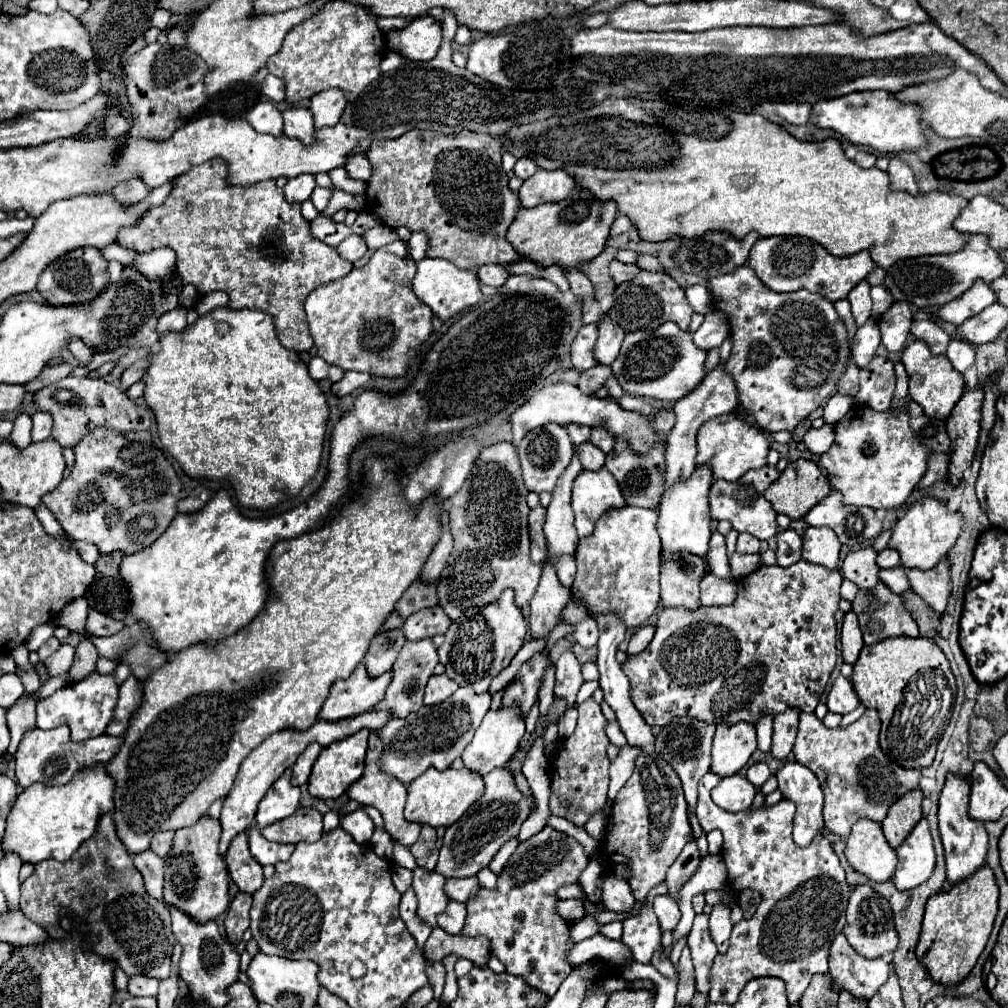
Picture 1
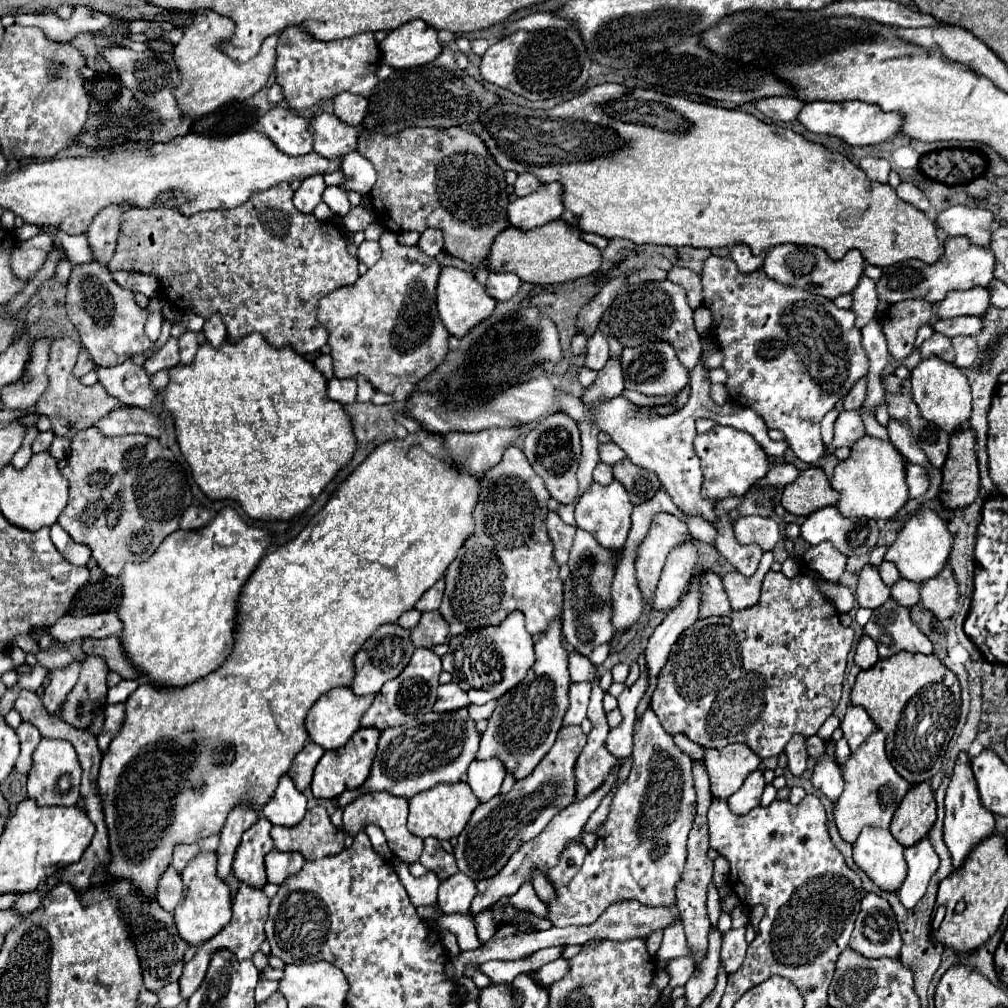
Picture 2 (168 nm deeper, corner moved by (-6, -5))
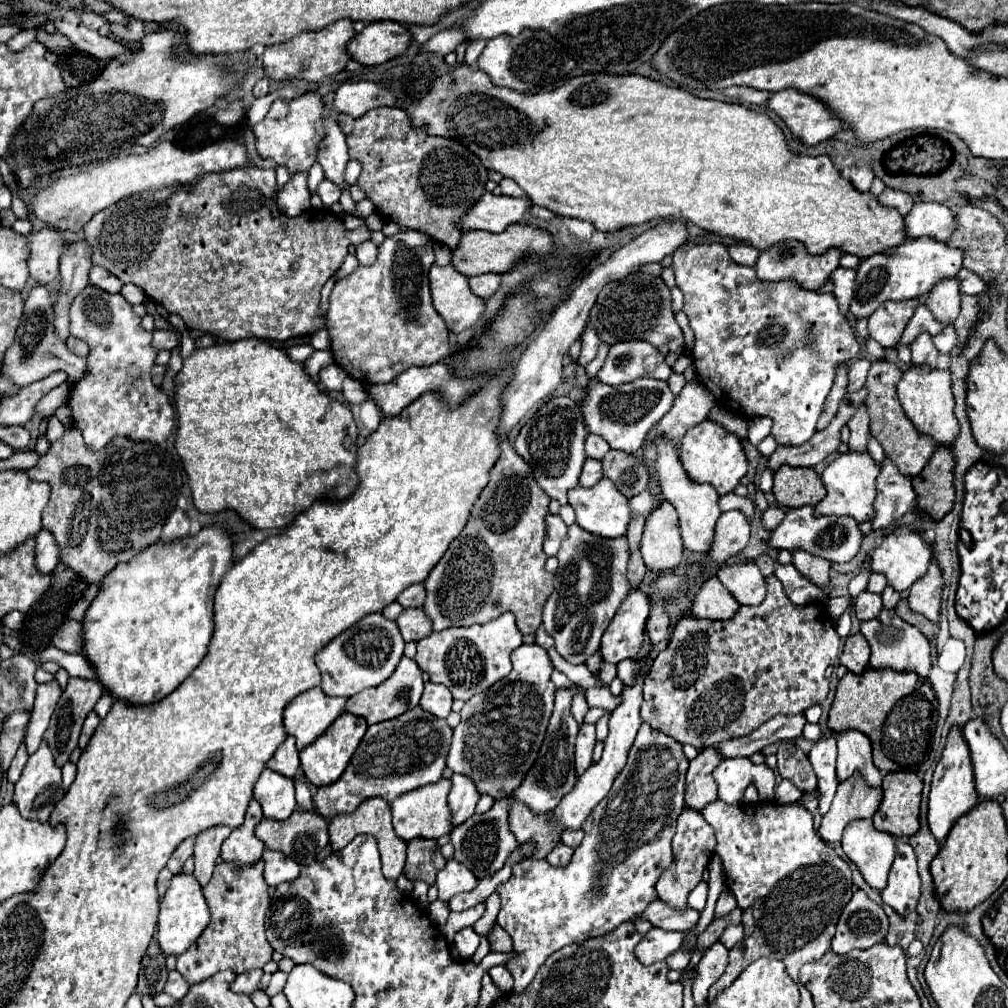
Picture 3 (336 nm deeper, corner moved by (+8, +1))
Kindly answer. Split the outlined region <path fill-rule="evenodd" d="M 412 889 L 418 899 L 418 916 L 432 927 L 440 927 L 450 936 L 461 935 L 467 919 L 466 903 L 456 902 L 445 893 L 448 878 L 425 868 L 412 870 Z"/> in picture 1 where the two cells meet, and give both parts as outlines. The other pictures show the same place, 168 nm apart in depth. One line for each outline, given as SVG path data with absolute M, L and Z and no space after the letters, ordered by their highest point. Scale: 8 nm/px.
M425 868L412 870L414 880L412 889L418 899L418 916L432 927L438 927L437 916L446 910L450 898L444 887L448 878Z
M450 899L446 910L437 916L437 923L438 927L445 930L447 935L457 936L461 935L466 919L466 903L456 902L456 899Z

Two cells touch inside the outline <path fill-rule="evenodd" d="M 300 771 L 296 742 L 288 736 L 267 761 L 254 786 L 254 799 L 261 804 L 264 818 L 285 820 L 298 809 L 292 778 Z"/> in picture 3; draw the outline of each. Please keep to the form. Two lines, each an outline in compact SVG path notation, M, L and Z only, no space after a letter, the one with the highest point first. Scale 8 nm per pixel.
M293 737L285 738L285 741L273 753L273 757L270 757L267 761L266 768L289 778L293 778L300 773L299 751Z
M268 768L257 778L254 799L261 804L266 819L285 820L298 809L294 780Z

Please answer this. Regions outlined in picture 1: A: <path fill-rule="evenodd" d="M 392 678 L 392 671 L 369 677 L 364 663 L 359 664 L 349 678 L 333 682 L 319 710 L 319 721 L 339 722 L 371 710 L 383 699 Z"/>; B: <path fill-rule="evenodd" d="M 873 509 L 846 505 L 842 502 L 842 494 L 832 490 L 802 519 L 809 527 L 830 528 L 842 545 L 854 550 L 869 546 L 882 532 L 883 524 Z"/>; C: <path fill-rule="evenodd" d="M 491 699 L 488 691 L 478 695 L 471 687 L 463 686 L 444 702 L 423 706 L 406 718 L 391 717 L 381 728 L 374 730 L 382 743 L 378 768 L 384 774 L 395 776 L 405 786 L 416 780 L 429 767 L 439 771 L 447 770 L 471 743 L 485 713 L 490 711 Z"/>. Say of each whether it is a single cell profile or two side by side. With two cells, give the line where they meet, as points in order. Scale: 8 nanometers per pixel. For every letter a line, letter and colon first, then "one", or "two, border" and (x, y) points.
A: one
B: one
C: one

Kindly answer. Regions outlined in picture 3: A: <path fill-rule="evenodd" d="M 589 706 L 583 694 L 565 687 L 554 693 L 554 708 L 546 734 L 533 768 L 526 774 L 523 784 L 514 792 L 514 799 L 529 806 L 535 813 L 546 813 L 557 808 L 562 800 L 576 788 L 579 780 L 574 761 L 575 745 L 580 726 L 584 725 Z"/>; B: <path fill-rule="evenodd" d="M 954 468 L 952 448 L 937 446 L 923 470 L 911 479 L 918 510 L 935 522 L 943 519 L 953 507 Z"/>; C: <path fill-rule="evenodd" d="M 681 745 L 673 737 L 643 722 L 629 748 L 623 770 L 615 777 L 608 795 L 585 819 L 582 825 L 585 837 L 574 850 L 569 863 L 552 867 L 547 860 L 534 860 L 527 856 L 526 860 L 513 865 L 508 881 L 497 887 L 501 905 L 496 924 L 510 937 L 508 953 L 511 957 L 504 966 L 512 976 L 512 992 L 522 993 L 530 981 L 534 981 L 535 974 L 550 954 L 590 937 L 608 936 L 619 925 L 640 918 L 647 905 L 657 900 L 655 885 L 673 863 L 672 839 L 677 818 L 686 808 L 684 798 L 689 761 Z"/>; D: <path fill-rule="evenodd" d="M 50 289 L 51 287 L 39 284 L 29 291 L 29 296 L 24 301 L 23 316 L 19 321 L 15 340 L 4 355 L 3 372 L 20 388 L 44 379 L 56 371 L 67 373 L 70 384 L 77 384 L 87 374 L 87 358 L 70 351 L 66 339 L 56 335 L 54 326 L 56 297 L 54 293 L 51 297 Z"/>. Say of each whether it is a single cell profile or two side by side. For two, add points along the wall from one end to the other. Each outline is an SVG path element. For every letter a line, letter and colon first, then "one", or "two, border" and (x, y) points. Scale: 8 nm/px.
A: two, border (578, 695), (571, 701), (570, 709), (572, 716), (579, 726)
B: one
C: one
D: one

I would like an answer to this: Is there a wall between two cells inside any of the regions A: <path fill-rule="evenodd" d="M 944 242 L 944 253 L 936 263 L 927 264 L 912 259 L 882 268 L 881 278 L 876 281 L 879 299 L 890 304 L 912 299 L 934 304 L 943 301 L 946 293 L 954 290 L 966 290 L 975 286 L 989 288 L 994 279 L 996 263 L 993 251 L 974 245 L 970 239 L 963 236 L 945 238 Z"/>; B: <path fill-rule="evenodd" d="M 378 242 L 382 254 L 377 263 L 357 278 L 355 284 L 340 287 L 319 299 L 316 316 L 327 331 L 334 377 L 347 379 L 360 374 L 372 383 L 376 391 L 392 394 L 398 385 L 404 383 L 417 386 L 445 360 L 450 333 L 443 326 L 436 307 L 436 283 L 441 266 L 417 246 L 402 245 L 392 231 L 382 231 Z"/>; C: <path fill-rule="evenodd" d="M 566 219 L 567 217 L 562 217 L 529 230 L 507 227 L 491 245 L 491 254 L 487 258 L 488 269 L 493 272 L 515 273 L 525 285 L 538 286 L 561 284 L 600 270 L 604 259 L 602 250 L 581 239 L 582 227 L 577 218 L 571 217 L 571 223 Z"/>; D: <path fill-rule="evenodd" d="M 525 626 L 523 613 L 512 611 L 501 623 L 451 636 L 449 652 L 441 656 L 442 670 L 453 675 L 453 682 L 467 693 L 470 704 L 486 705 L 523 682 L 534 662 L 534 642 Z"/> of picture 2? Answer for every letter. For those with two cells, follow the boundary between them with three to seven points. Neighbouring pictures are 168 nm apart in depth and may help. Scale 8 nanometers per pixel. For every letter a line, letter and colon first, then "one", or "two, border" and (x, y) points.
A: one
B: one
C: one
D: one

